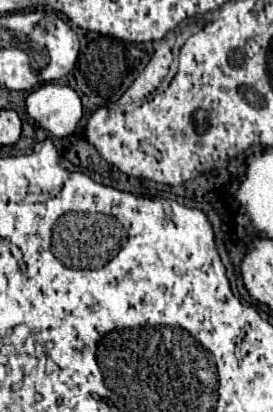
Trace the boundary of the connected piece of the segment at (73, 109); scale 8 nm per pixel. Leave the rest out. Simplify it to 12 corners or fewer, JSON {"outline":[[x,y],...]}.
{"outline":[[46,83],[26,99],[50,135],[68,137],[82,119],[74,89]]}

